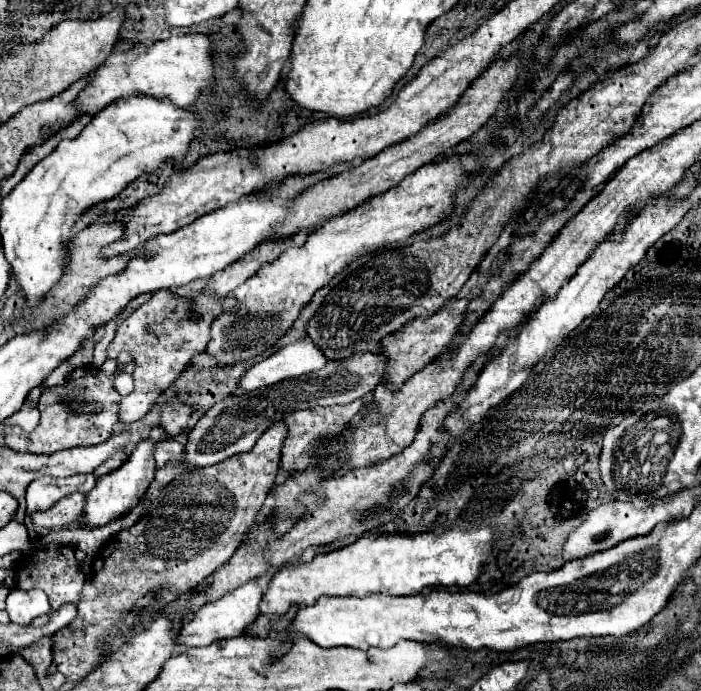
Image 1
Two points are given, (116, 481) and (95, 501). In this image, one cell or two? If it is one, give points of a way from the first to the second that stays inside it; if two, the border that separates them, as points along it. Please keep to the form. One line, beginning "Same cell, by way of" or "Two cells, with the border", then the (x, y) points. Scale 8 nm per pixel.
Same cell, by way of (110, 505)

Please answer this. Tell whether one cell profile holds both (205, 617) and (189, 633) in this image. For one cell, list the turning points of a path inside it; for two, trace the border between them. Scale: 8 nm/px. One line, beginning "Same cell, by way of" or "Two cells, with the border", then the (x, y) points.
Same cell, by way of (200, 626)

